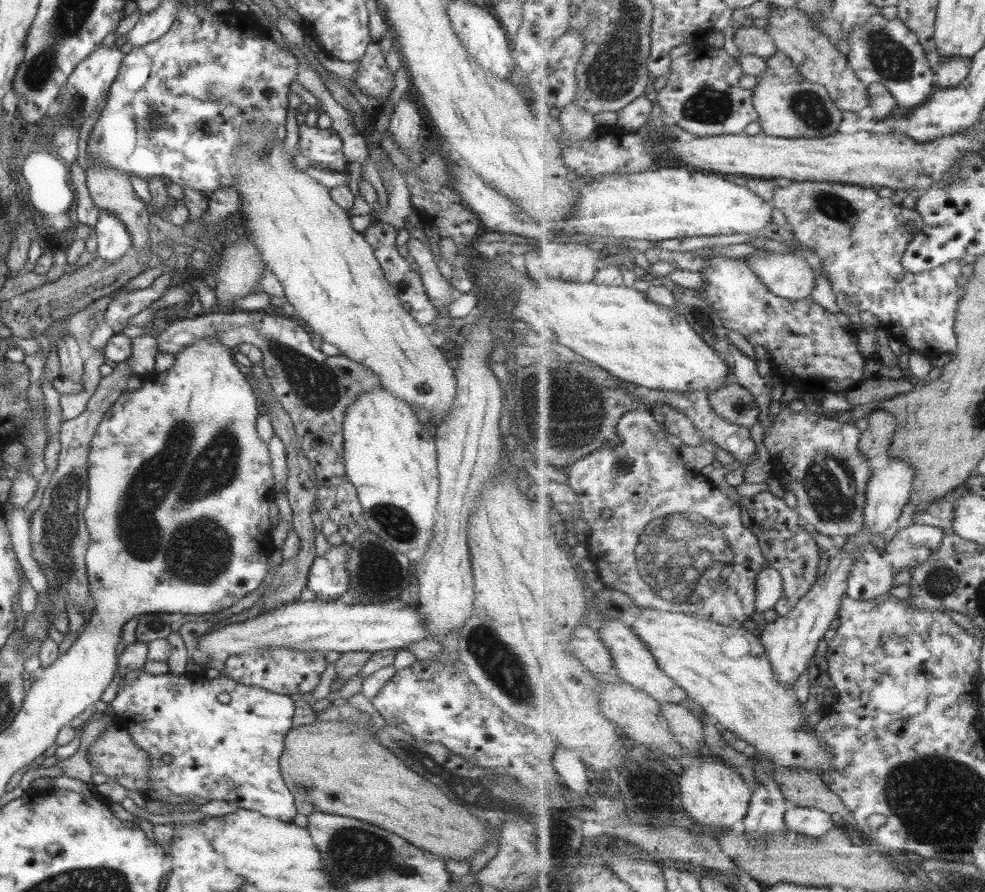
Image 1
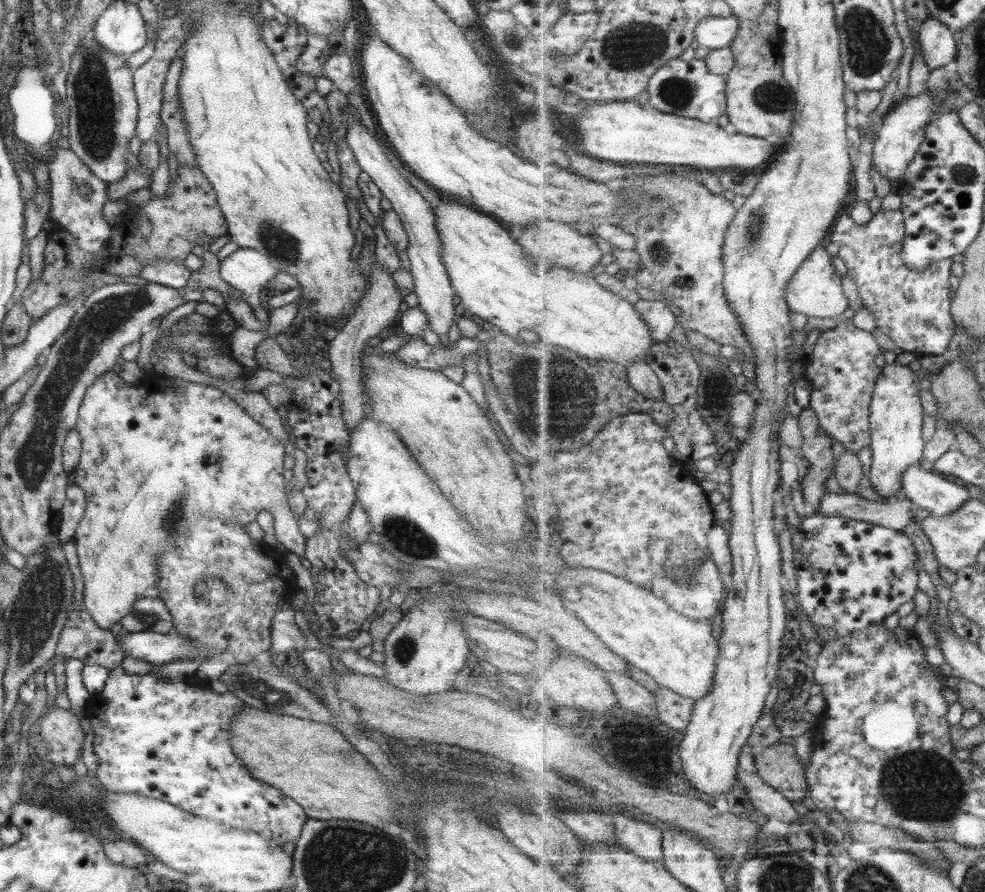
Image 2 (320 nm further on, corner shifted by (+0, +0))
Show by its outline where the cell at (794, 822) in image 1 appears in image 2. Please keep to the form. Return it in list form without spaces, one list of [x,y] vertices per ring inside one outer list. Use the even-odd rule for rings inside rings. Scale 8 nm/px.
[[[763,782],[761,786],[746,788],[752,806],[757,808],[767,818],[774,817],[783,822],[793,822],[801,818],[795,806],[787,797],[775,790],[771,785]]]

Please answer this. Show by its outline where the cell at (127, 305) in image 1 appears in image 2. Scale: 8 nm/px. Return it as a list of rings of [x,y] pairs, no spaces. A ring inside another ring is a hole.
[[[157,263],[141,266],[138,276],[147,282],[167,288],[181,289],[185,286],[190,272],[183,263]]]

